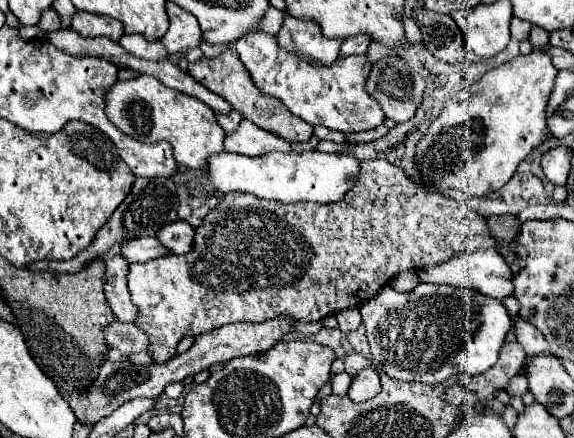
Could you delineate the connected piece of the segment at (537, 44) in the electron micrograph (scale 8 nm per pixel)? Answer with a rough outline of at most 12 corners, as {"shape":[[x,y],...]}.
{"shape":[[541,27],[529,33],[533,49],[545,49],[549,33]]}

